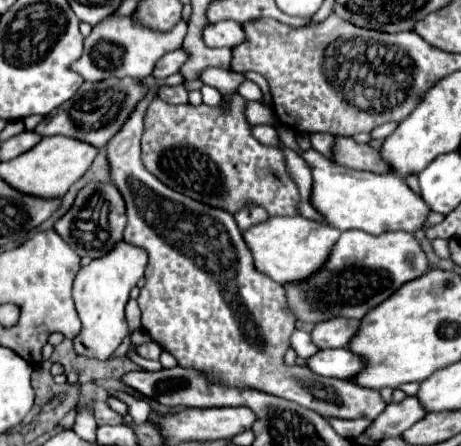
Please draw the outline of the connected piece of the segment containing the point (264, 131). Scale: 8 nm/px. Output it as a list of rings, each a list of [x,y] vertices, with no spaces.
[[[254,126],[252,128],[254,136],[264,144],[264,146],[276,146],[276,148],[282,148],[282,142],[274,130],[274,126]]]

